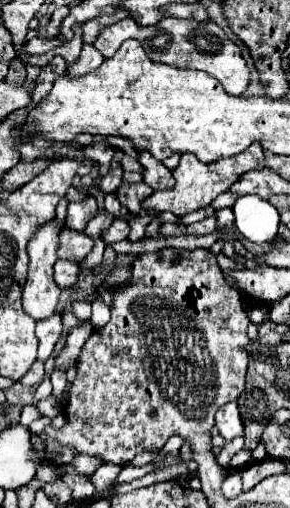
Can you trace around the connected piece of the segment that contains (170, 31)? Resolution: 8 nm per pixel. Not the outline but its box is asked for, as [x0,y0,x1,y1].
[95,18,251,94]

